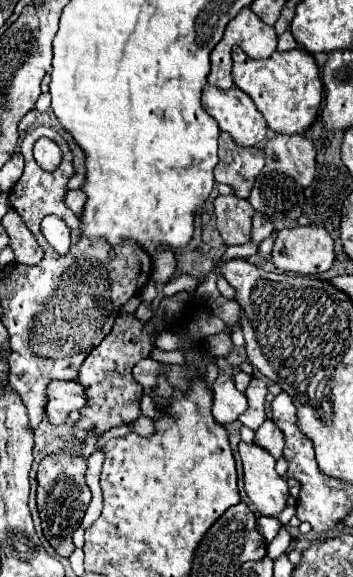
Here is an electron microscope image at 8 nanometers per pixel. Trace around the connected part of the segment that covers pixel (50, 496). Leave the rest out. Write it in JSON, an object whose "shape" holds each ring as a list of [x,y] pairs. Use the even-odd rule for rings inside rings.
{"shape":[[[60,452],[58,456],[42,460],[38,468],[38,514],[42,520],[42,532],[50,546],[56,550],[56,554],[68,558],[74,550],[72,534],[80,526],[82,516],[86,512],[86,506],[90,502],[90,488],[84,482],[86,472],[86,460],[80,456],[72,456],[70,452]]]}

